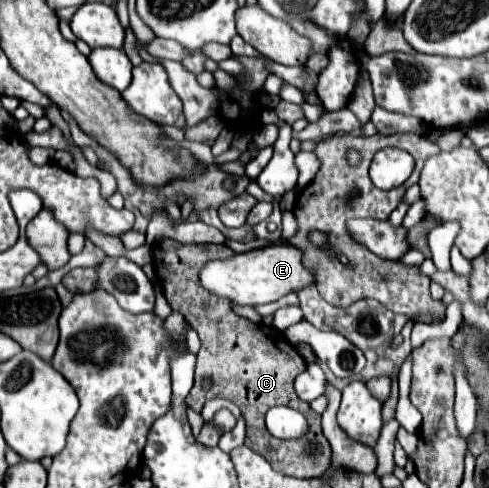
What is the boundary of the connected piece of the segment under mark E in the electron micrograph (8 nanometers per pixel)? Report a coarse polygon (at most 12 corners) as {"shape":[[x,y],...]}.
{"shape":[[299,247],[209,261],[201,285],[263,305],[315,283]]}

